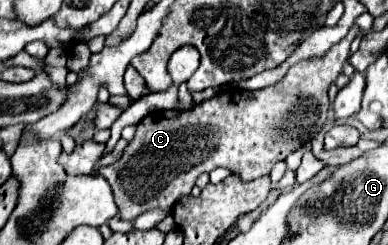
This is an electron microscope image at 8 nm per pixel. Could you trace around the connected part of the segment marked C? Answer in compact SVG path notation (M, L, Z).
M352 27L322 59L300 61L274 87L220 93L192 107L192 111L156 111L144 117L122 157L114 165L98 167L98 173L114 191L118 217L132 221L150 209L170 211L178 197L190 195L202 173L216 167L226 167L244 181L268 175L274 163L286 159L288 153L314 139L322 129L330 107L328 89L350 55L350 43L365 34Z

